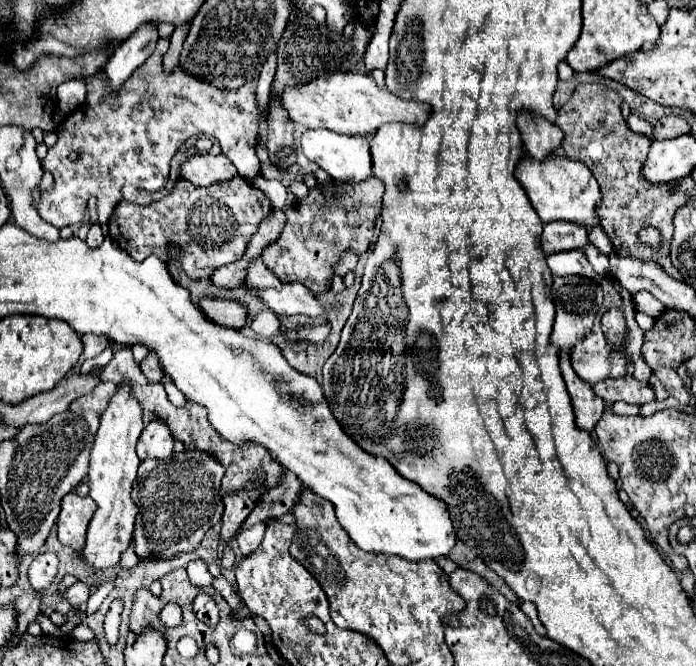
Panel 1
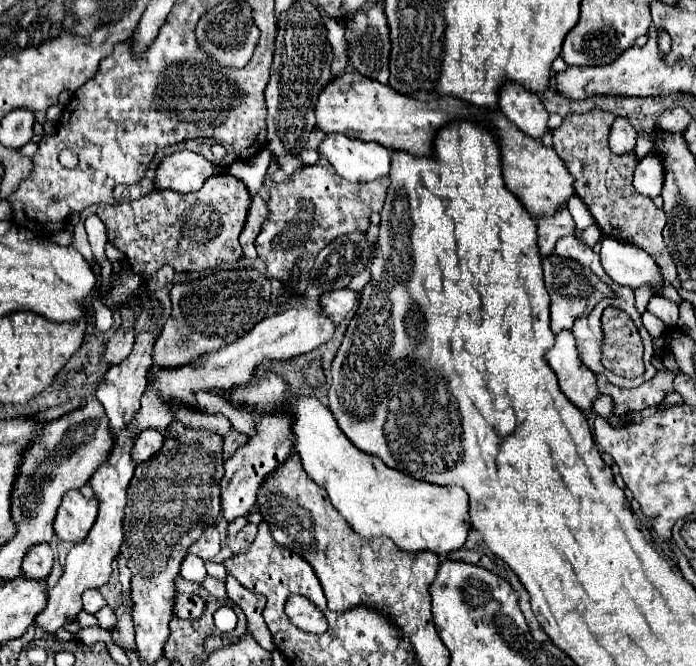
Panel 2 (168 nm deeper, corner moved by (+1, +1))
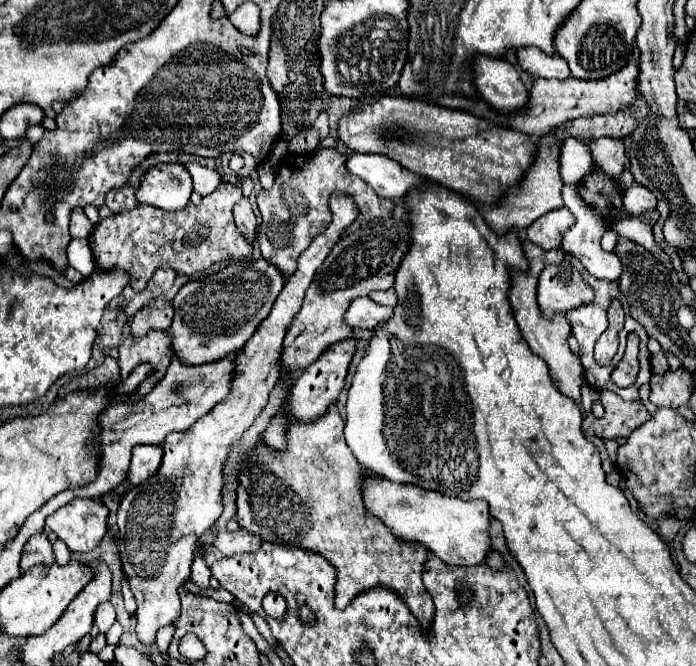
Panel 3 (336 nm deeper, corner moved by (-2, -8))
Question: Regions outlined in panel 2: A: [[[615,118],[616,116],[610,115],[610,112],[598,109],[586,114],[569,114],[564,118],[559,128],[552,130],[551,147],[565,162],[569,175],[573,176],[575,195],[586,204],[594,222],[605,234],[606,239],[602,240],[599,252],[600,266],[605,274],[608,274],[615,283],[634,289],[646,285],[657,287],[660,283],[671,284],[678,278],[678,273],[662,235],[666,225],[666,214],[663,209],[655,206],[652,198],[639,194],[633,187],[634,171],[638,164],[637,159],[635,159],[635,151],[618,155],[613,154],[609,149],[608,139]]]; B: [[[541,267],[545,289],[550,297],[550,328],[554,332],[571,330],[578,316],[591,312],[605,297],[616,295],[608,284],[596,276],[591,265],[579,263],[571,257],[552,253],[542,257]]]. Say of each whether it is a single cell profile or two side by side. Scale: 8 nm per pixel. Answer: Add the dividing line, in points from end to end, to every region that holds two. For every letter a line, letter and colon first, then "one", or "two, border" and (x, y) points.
A: two, border (606, 237), (609, 236), (630, 242), (644, 249), (654, 260), (665, 282)
B: one

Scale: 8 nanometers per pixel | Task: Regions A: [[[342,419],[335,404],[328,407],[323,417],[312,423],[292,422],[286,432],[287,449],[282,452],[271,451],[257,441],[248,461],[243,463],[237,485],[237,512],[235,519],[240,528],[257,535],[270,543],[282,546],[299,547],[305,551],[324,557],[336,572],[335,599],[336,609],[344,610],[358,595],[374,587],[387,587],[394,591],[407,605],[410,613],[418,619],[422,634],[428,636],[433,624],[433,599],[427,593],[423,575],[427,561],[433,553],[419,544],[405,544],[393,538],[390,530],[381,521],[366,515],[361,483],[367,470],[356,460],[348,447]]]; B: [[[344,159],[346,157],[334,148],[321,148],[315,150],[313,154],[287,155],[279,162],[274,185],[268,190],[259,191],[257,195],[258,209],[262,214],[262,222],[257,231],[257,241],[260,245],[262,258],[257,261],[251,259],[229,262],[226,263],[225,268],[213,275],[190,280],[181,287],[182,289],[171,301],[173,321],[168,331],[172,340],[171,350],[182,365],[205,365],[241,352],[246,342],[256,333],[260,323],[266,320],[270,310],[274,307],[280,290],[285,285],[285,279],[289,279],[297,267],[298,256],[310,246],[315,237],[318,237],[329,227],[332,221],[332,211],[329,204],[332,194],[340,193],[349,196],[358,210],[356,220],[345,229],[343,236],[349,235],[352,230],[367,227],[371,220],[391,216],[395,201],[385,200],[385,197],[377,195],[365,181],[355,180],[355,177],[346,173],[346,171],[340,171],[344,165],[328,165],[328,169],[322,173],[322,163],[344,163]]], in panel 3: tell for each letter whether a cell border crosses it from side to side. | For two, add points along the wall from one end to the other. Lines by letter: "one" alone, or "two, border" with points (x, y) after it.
A: one
B: two, border (261, 258), (272, 264), (285, 278)

